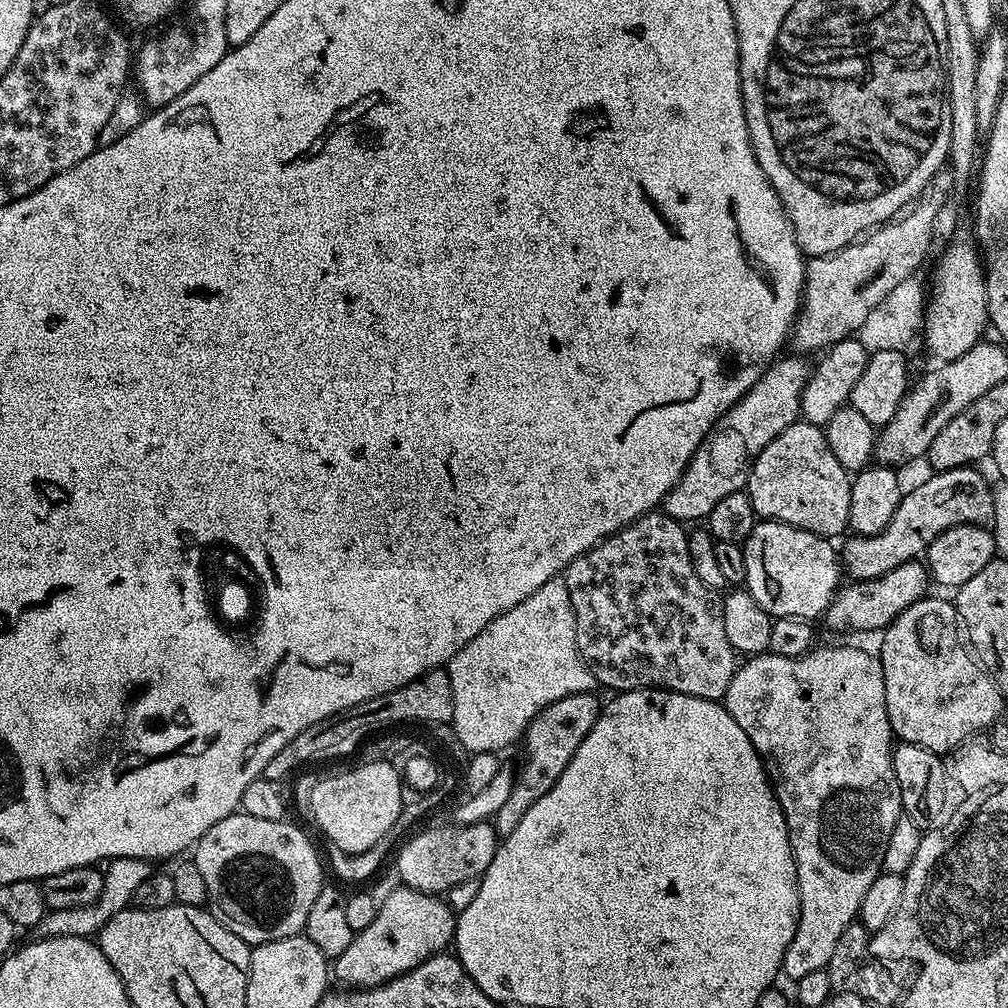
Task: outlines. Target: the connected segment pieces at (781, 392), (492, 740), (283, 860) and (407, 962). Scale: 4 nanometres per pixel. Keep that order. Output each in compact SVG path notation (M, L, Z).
M800 354L781 355L768 365L768 369L754 382L754 386L726 414L722 414L708 436L690 458L679 482L666 494L662 508L681 522L703 521L726 498L726 494L745 491L752 463L762 450L782 430L801 419L800 399L810 375L810 364Z
M560 578L546 582L546 586L538 586L538 590L534 590L534 594L530 594L530 598L526 598L526 602L518 602L518 606L506 610L506 614L495 616L483 630L478 634L474 634L474 638L470 638L470 642L466 642L462 646L462 650L458 650L458 654L454 654L454 658L448 661L446 665L446 671L450 678L450 686L454 690L454 714L452 715L450 728L451 731L456 731L456 736L460 739L461 746L465 748L465 753L468 754L473 752L499 753L500 748L510 747L515 740L517 743L523 737L529 722L543 708L550 706L550 702L558 702L558 698L566 698L570 694L590 692L597 687L596 680L591 672L588 671L585 664L580 663L580 655L576 645L576 615L570 606L570 590L566 590L564 581Z
M240 810L233 815L222 818L222 822L210 826L210 830L206 830L204 837L196 841L194 845L196 865L199 872L202 873L202 879L206 881L206 894L208 895L207 911L211 912L213 918L222 926L226 926L226 930L238 934L238 938L242 938L250 946L274 942L278 938L290 938L291 936L301 935L306 926L306 918L310 914L310 905L314 903L314 898L318 898L318 890L323 888L326 883L324 872L320 869L320 856L316 853L315 846L308 841L308 836L302 829L295 828L294 825L288 823L287 819L267 820L266 818L254 818Z
M399 886L389 894L385 900L379 901L376 917L366 930L355 933L346 946L346 951L341 956L335 957L334 976L341 980L343 987L348 990L366 989L378 987L380 984L389 983L396 976L406 975L418 967L420 963L426 962L432 956L443 953L444 948L453 943L456 935L456 917L448 906L447 899L430 892L420 892L416 888Z

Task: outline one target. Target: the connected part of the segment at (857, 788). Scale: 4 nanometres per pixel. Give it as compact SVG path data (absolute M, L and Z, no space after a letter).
M817 647L798 658L782 658L769 651L747 657L730 678L730 686L722 701L730 718L734 718L734 722L738 722L738 726L742 726L742 730L746 730L746 738L750 738L750 742L760 753L764 761L764 768L768 772L768 778L772 781L776 797L782 806L782 814L786 818L786 830L790 838L792 857L796 860L796 881L800 895L798 926L784 955L782 969L783 975L785 977L788 975L789 981L792 982L812 973L813 970L827 969L830 954L834 954L834 946L838 943L838 937L841 936L842 930L846 930L846 926L850 926L859 917L862 900L865 898L867 890L882 873L886 858L886 846L890 846L890 834L894 834L894 826L902 819L900 787L896 772L892 769L894 737L886 714L886 686L882 678L879 655L872 653L871 656L864 648L819 648Z

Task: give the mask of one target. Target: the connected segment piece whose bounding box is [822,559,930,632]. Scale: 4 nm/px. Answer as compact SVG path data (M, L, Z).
M919 559L907 560L902 566L882 574L876 580L845 583L824 613L823 623L828 623L832 628L853 628L856 632L872 632L875 628L883 630L895 616L906 610L906 606L925 599L929 591L928 584L930 573Z

